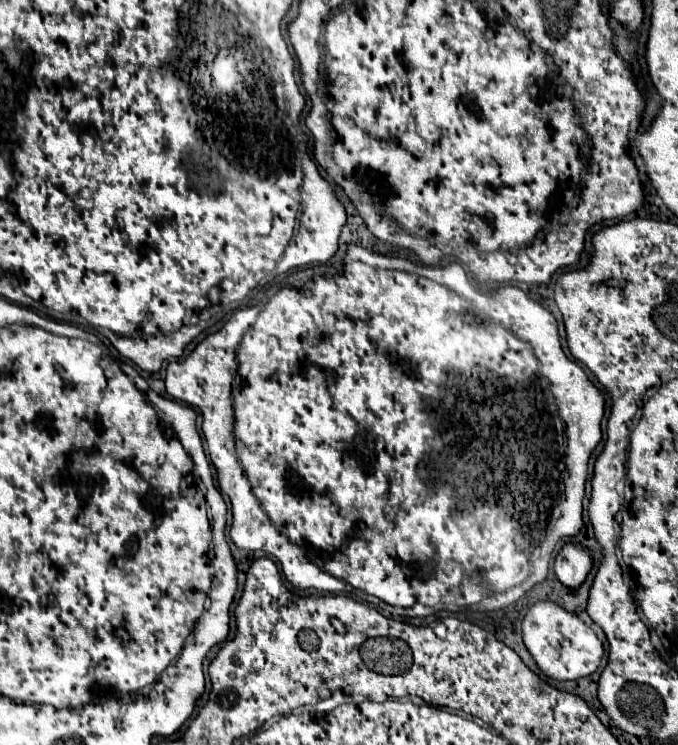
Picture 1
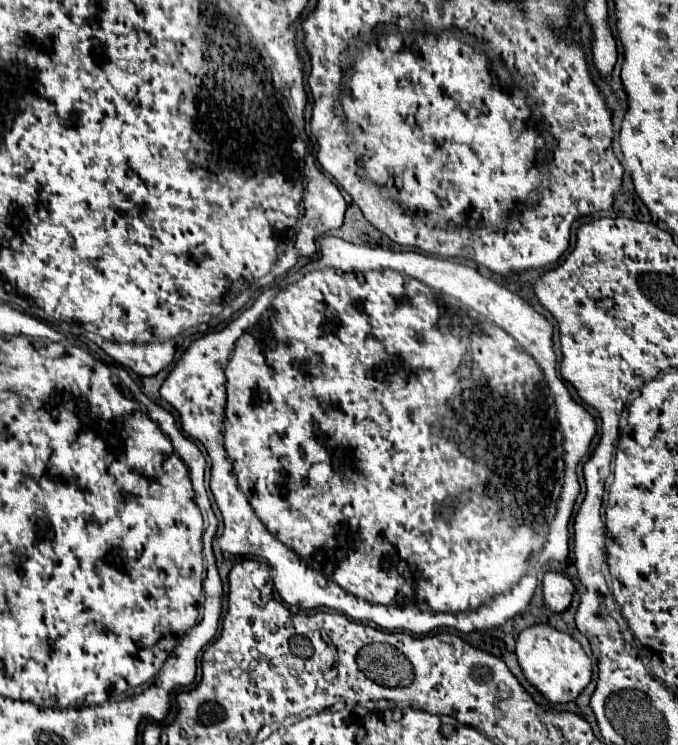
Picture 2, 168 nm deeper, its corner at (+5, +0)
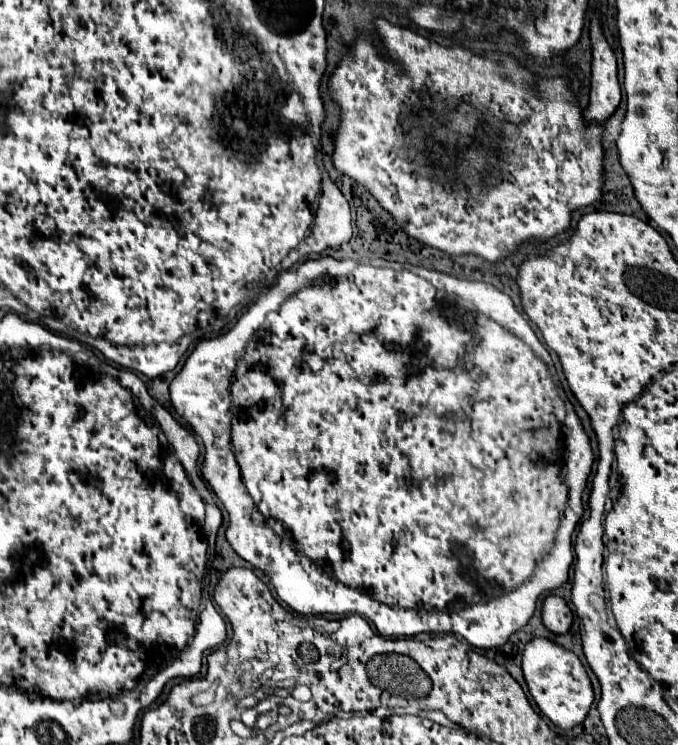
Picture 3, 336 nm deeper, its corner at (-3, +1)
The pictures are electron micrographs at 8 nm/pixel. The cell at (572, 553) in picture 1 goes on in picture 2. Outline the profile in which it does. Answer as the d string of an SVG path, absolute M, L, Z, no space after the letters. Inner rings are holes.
M547 572L543 578L543 604L547 610L559 614L565 612L571 604L575 586L573 582L559 572Z

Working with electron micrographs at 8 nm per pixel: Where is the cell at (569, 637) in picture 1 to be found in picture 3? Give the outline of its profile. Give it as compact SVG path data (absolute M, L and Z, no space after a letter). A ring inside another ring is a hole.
M535 637L523 651L521 667L529 693L545 717L549 717L561 729L571 729L585 719L595 695L587 669L573 651L557 645L551 639Z

